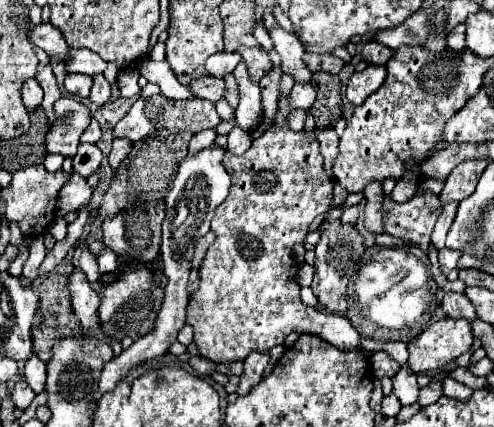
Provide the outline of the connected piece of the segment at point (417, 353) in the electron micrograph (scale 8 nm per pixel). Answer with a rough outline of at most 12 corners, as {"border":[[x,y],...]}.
{"border":[[441,319],[409,341],[413,373],[455,361],[473,345],[465,319]]}

